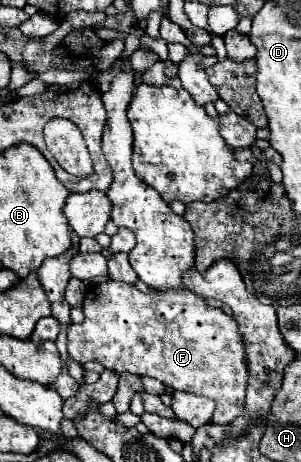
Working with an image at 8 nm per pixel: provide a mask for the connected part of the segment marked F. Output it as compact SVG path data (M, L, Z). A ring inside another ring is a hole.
M108 279L102 285L90 287L88 293L86 293L82 311L84 311L86 319L80 325L72 325L68 329L68 355L74 361L78 361L78 363L98 361L104 367L108 367L112 371L118 371L118 373L128 371L128 373L134 373L134 375L148 375L148 377L154 377L154 379L158 379L158 381L162 381L162 383L166 383L166 385L170 385L174 389L188 391L188 393L194 393L194 395L210 397L210 399L216 401L216 411L214 411L214 417L212 417L214 423L230 423L230 421L234 421L236 417L242 415L242 411L244 411L244 395L246 395L246 387L248 387L248 367L246 367L248 361L246 361L246 355L244 355L244 339L240 339L240 327L238 327L238 323L236 323L236 319L232 315L226 315L222 309L208 307L204 299L200 299L198 295L194 295L186 287L176 289L176 291L150 291L150 293L142 293L134 285L124 285L124 283L114 281L114 279Z

